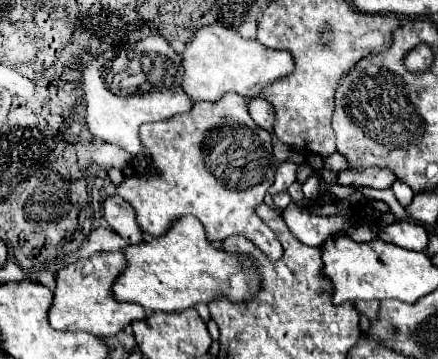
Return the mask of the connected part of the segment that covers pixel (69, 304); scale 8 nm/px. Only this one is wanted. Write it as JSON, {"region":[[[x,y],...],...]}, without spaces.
{"region":[[[97,253],[85,259],[75,261],[69,267],[63,267],[57,273],[55,299],[49,311],[49,323],[59,331],[87,331],[95,337],[111,337],[117,335],[125,325],[145,319],[145,309],[141,305],[119,303],[111,293],[111,285],[117,275],[123,271],[125,259],[123,253]]]}

